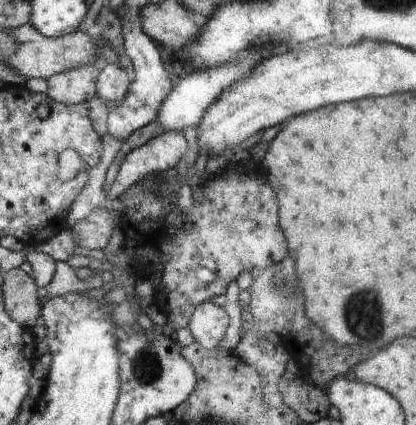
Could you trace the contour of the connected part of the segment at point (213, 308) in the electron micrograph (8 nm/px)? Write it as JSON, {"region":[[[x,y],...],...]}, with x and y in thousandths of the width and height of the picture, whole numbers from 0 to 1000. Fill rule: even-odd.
{"region":[[[495,713],[462,736],[462,751],[450,767],[466,791],[469,805],[510,824],[519,816],[550,765],[550,744],[536,722],[514,713]]]}

